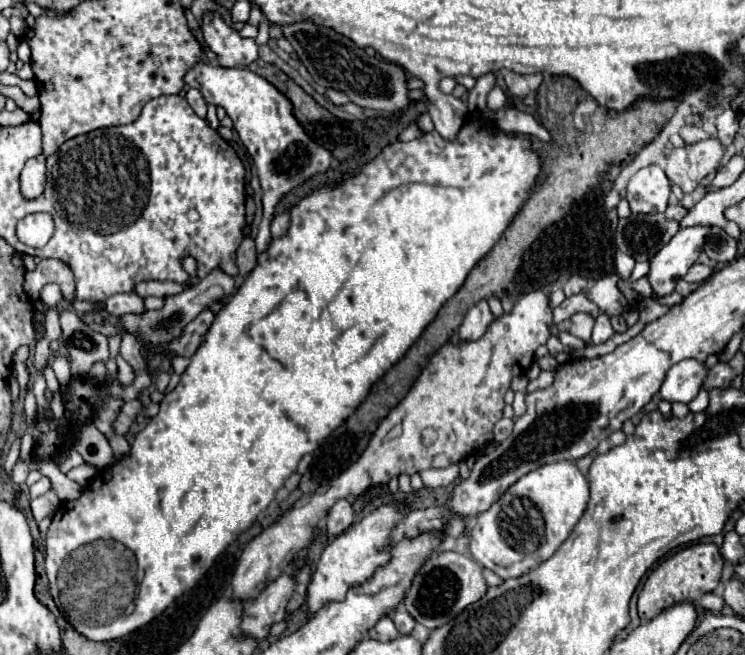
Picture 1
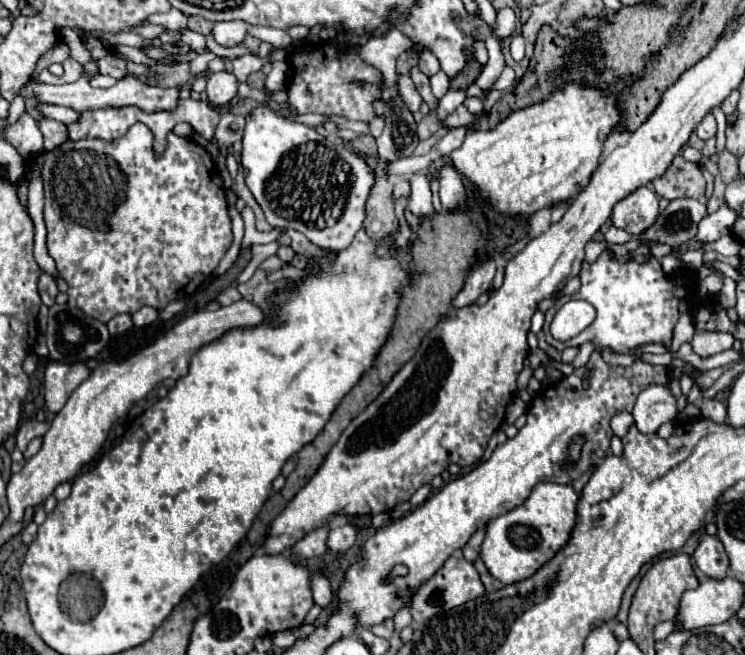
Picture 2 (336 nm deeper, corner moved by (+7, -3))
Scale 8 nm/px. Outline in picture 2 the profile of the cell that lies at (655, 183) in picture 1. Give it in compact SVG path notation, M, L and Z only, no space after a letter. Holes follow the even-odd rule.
M639 187L613 207L611 221L615 227L625 229L629 235L639 235L645 227L653 225L659 215L657 195L651 187Z

